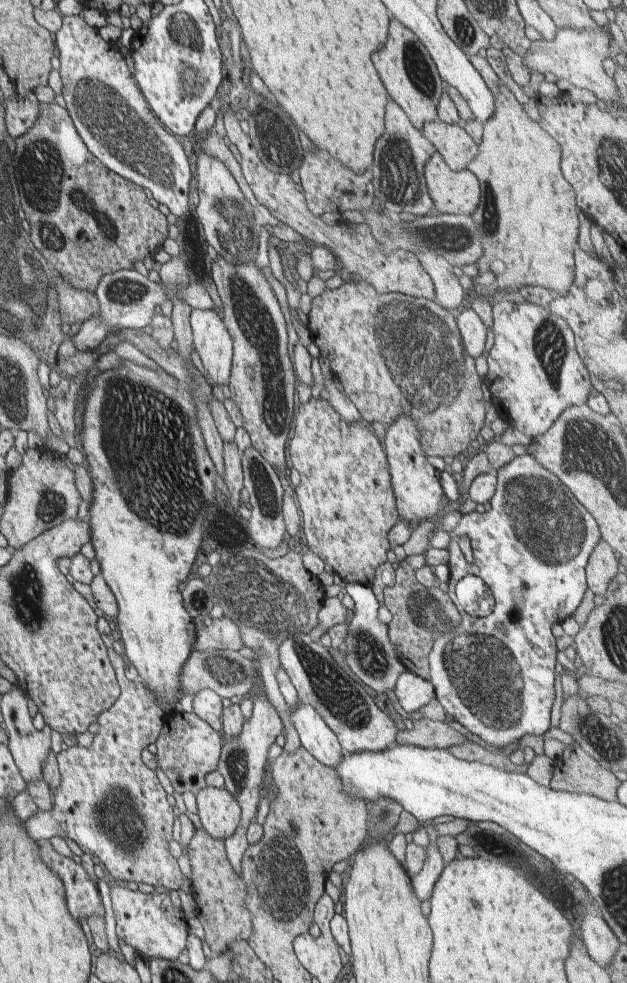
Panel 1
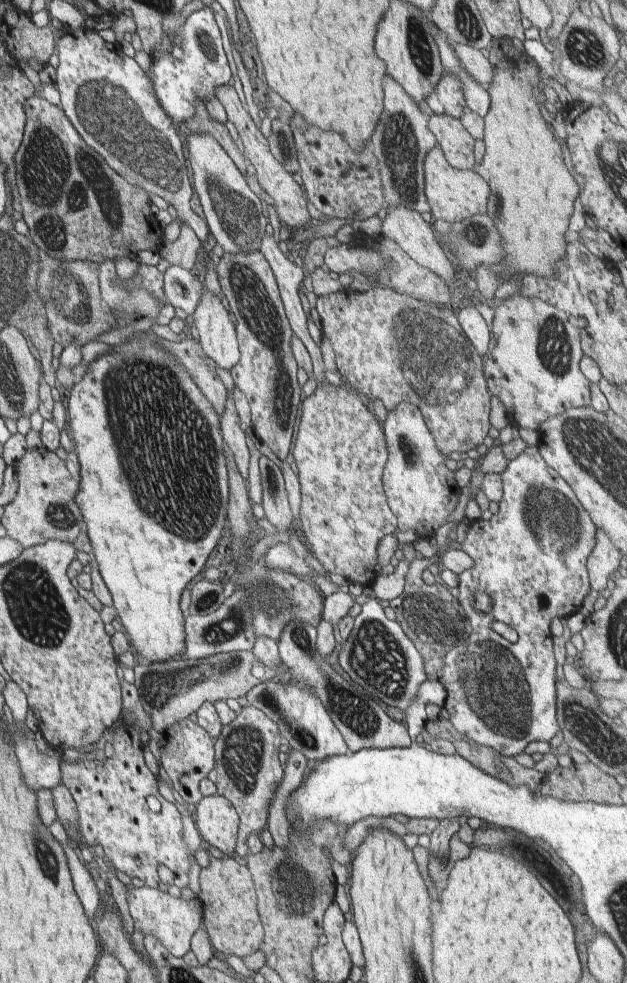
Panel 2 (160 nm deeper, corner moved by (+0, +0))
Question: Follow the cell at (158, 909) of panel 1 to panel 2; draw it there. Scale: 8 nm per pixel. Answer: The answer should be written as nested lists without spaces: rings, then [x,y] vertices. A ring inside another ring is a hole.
[[[148,885],[141,888],[129,886],[126,890],[129,911],[136,929],[141,930],[146,938],[154,938],[162,943],[175,957],[180,958],[191,950],[191,938],[203,922],[203,908],[198,898],[185,900]]]

